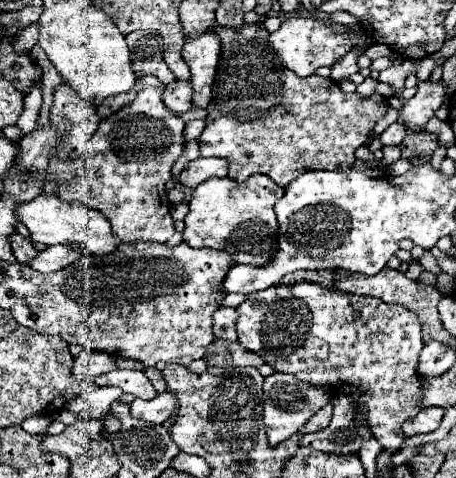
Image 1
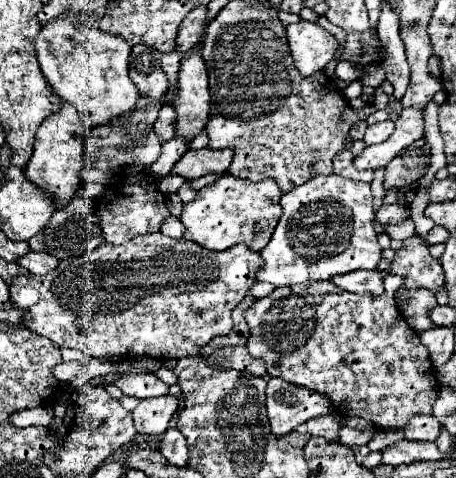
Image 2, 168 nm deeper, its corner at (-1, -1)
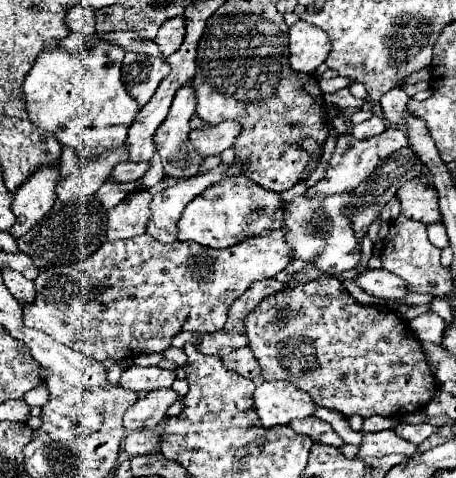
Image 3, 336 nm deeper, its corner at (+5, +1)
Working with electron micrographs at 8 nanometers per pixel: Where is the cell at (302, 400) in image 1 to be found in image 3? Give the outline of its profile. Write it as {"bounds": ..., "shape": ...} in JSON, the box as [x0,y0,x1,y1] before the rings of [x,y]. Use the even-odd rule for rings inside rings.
{"bounds":[253,382,315,428],"shape":[[[261,382],[253,394],[255,410],[265,428],[289,424],[295,418],[307,418],[315,412],[315,402],[291,382]]]}

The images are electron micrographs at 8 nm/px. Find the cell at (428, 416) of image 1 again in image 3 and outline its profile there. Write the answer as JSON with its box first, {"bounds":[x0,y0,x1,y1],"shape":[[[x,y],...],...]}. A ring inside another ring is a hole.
{"bounds":[395,422,439,444],"shape":[[[401,422],[399,426],[395,426],[395,432],[403,438],[403,440],[409,440],[413,444],[417,442],[423,442],[427,440],[431,434],[435,434],[439,428],[433,426],[433,424],[405,424]]]}

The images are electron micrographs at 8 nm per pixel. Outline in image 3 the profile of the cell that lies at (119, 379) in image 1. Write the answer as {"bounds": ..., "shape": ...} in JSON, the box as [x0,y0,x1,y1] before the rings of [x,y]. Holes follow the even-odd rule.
{"bounds":[119,366,175,392],"shape":[[[129,366],[119,380],[119,386],[125,390],[133,392],[151,392],[151,390],[161,390],[161,388],[171,388],[175,380],[173,370],[161,370],[159,366]]]}

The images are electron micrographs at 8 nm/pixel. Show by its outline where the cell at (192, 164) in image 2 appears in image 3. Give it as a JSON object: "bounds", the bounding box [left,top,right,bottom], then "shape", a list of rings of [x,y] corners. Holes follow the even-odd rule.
{"bounds":[189,122,239,156],"shape":[[[223,122],[217,126],[203,126],[199,130],[191,130],[189,140],[193,142],[199,156],[219,156],[223,150],[227,150],[239,134],[237,122]]]}

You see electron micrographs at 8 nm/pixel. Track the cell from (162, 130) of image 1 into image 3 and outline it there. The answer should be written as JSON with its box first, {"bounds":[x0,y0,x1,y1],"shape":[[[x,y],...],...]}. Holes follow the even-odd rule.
{"bounds":[107,196,151,238],"shape":[[[127,196],[115,208],[107,210],[107,238],[133,238],[145,234],[151,196]]]}

